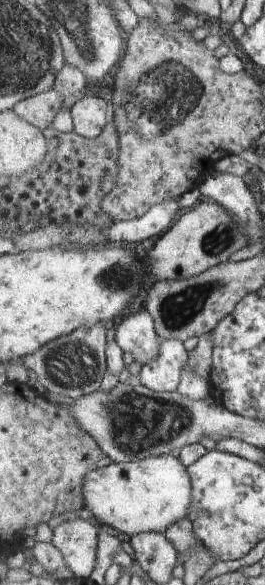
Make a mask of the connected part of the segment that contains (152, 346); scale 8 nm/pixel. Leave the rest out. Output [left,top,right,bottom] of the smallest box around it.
[114,309,160,365]

